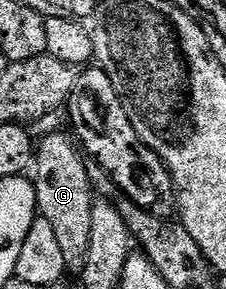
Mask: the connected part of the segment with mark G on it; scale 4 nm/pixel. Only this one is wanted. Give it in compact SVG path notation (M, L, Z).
M56 131L39 140L34 151L36 210L39 218L50 221L62 249L62 261L69 272L83 272L86 253L90 253L90 213L94 202L92 182L88 179L88 163L71 134Z

